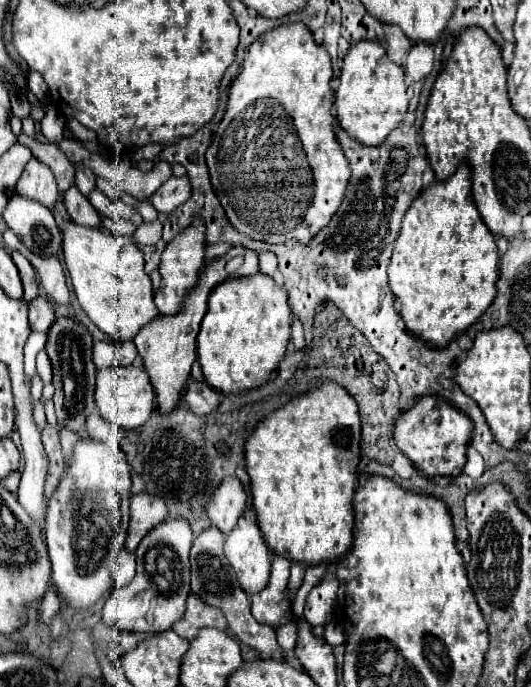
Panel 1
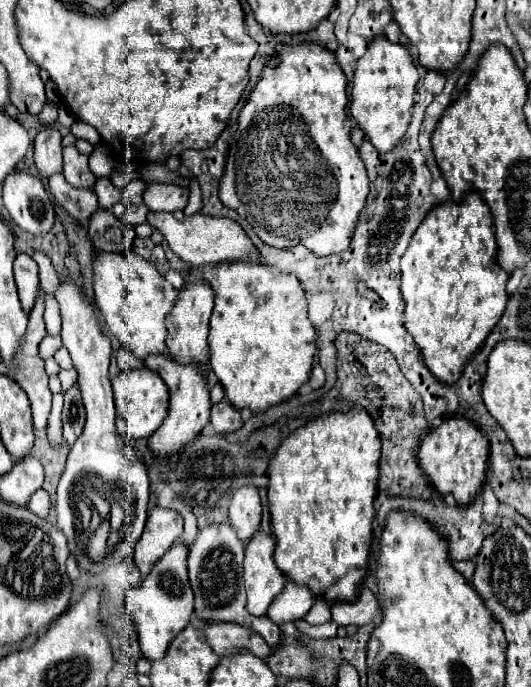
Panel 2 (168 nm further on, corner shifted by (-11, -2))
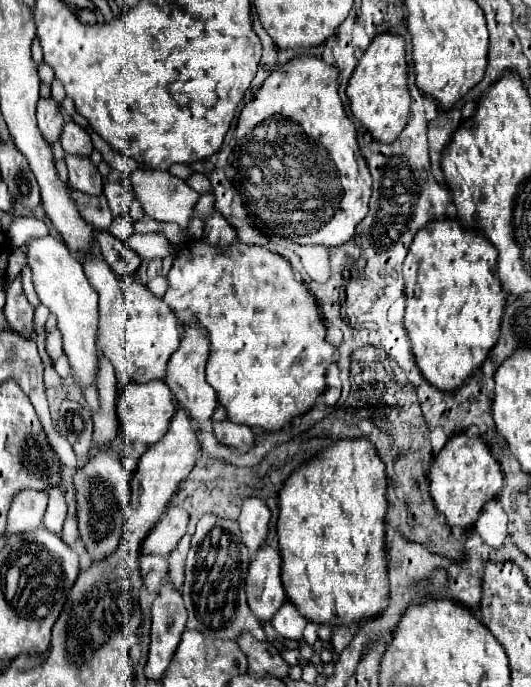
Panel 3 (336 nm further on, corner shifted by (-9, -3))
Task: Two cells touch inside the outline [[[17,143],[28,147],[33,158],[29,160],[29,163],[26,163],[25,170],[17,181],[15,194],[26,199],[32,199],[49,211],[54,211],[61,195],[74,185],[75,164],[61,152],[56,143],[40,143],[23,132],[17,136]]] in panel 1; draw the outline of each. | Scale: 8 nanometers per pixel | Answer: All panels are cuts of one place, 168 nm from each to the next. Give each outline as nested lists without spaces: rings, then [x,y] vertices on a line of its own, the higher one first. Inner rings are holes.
[[[19,133],[17,143],[28,147],[37,161],[52,171],[60,194],[65,194],[74,185],[75,164],[70,161],[56,143],[40,143],[25,133]]]
[[[31,158],[26,163],[25,170],[17,181],[15,194],[36,201],[49,211],[54,211],[61,199],[52,171],[36,158]]]

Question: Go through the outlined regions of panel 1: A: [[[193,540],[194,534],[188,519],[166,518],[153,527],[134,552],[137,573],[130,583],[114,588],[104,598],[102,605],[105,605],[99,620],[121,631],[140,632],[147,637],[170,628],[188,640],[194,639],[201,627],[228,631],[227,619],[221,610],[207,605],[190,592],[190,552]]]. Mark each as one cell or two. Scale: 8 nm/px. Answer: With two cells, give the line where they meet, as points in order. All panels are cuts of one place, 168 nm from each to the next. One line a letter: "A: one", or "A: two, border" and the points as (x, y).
A: two, border (190, 592), (185, 600), (183, 613), (169, 627)

